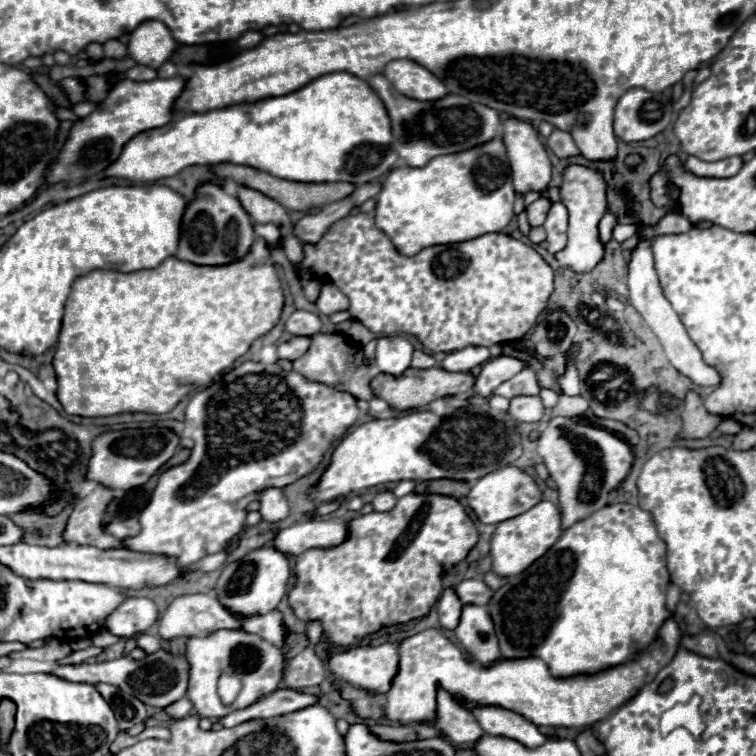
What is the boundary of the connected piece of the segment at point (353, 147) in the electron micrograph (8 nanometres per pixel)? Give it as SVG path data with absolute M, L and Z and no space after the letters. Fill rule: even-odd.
M333 72L319 76L305 84L303 88L289 92L285 96L271 96L257 102L241 102L221 110L209 112L189 112L181 114L169 124L153 130L145 130L129 144L125 144L123 154L105 168L105 176L123 178L131 182L155 182L159 178L175 176L187 166L215 166L221 162L245 164L277 178L295 182L351 182L355 186L375 182L385 176L397 162L397 152L393 150L393 136L389 116L379 96L369 88L369 84L349 72Z

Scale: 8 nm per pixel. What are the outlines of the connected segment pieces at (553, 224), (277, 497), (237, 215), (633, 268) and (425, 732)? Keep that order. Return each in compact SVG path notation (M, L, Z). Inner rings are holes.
M555 202L547 214L547 220L543 224L547 232L547 244L549 252L557 254L567 244L567 208L561 202Z
M267 488L259 494L259 502L261 502L261 516L265 522L269 524L279 524L289 516L289 506L285 500L283 490L279 488Z
M203 184L197 190L197 196L185 208L181 222L181 240L177 258L199 264L199 266L223 266L237 262L249 254L251 244L255 242L253 222L249 214L241 208L239 200L225 194L215 184Z
M641 236L637 246L631 252L631 260L629 260L629 300L635 306L635 310L643 316L643 320L651 326L651 330L657 334L657 338L663 344L663 350L669 358L669 362L687 378L691 378L695 384L699 386L717 386L721 382L721 376L715 372L715 368L707 366L701 358L699 348L693 344L693 340L687 336L685 326L681 324L679 316L675 314L675 310L671 308L669 300L665 298L659 280L657 280L657 272L655 272L655 260L653 260L653 250L651 250L653 240Z
M375 724L375 726L371 726L371 734L385 742L413 742L417 738L441 736L441 730L437 730L433 726L425 726L425 724L411 724L411 726Z

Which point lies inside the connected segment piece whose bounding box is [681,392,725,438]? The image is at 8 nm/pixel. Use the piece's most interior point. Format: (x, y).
(697, 423)

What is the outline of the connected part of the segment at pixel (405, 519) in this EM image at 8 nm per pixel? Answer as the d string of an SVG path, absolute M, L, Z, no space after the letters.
M407 494L403 498L397 500L397 506L389 512L371 512L367 516L359 516L355 518L353 522L349 522L349 538L341 544L341 546L335 546L335 548L325 548L325 550L319 550L319 548L313 548L313 550L307 550L303 554L297 556L297 562L295 562L295 574L297 574L297 584L295 588L289 592L289 604L293 608L293 612L297 614L297 618L301 620L321 620L323 622L323 628L329 636L329 640L333 644L339 644L339 646L353 646L357 644L363 636L367 634L373 634L377 632L381 626L391 626L391 624L403 624L403 622L409 622L411 618L421 618L421 616L427 616L431 606L437 602L439 594L441 594L441 572L443 568L453 568L457 562L461 562L467 552L475 546L479 534L477 534L477 528L473 524L473 520L467 516L465 508L451 496L439 496L439 494Z

